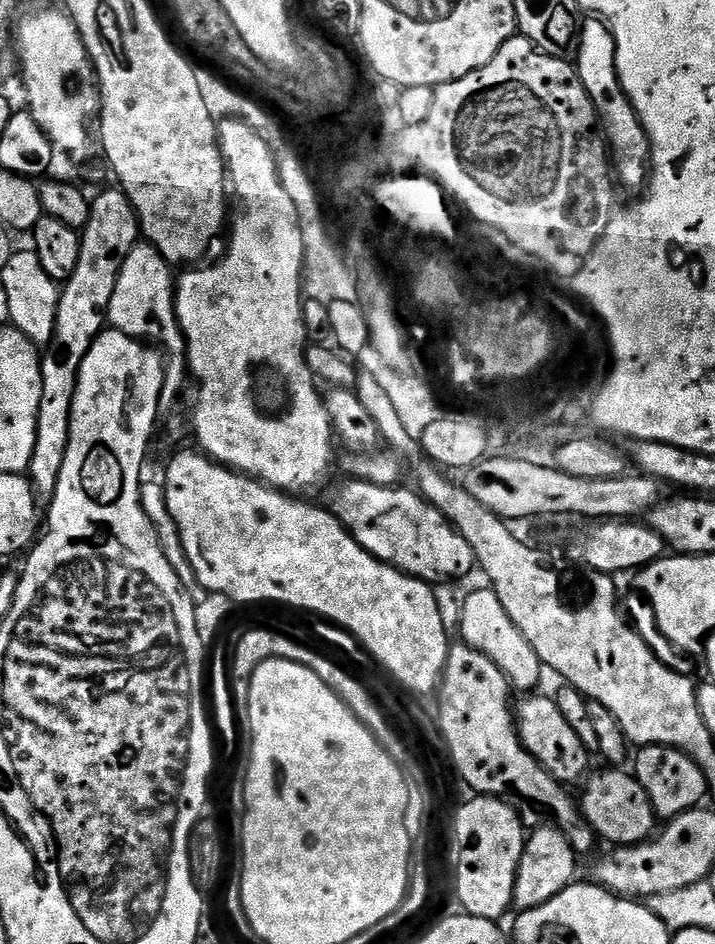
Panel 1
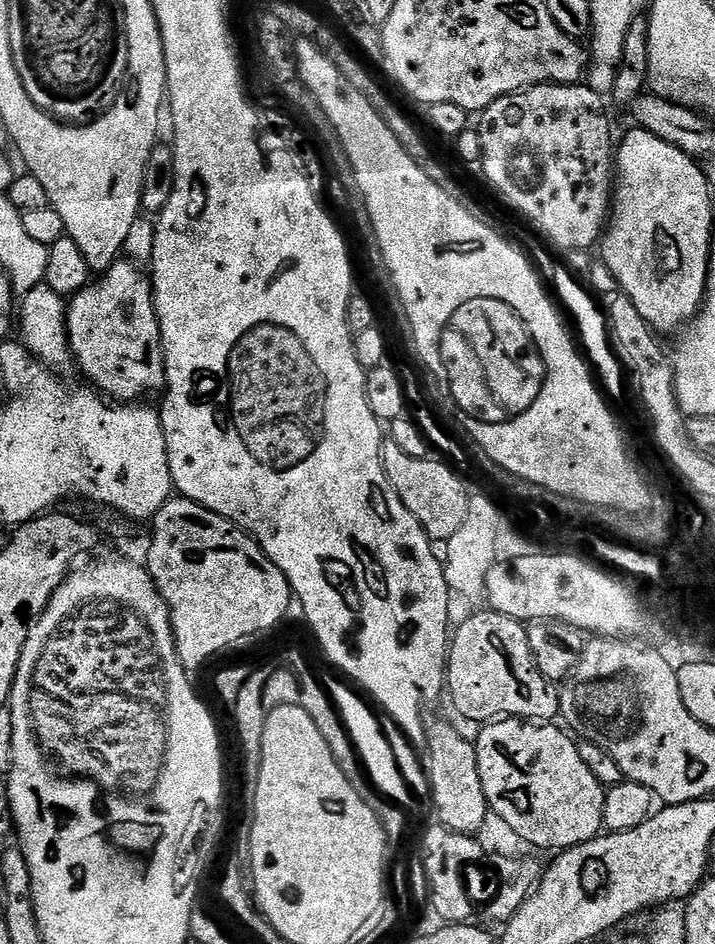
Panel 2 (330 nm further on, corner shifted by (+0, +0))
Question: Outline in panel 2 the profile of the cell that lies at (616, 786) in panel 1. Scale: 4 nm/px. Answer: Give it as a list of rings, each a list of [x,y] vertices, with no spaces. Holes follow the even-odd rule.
[[[501,718],[485,723],[481,727],[484,729],[474,736],[478,774],[482,778],[482,790],[486,790],[490,812],[502,818],[515,834],[524,838],[536,850],[573,848],[595,840],[604,828],[605,785],[600,784],[598,778],[590,774],[586,762],[582,762],[582,754],[578,754],[576,749],[577,741],[563,727],[560,729],[556,726],[552,722]]]

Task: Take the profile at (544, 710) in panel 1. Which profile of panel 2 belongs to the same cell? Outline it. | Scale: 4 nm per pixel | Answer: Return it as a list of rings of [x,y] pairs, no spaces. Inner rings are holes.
[[[483,610],[469,620],[455,625],[450,636],[446,692],[452,695],[452,704],[460,716],[479,722],[495,722],[501,718],[515,718],[529,722],[552,722],[560,716],[560,694],[553,681],[538,670],[534,654],[530,654],[527,627],[521,621],[503,616],[501,612]]]

